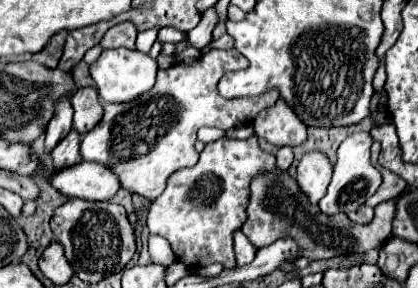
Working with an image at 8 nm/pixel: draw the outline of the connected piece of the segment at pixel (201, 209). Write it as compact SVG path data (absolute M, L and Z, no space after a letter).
M257 136L247 140L219 138L203 148L195 166L177 170L169 176L165 192L149 204L147 228L151 234L163 236L171 244L175 258L185 266L201 268L219 262L231 270L237 266L233 234L247 220L249 184L253 176L275 170L275 156L259 148Z

